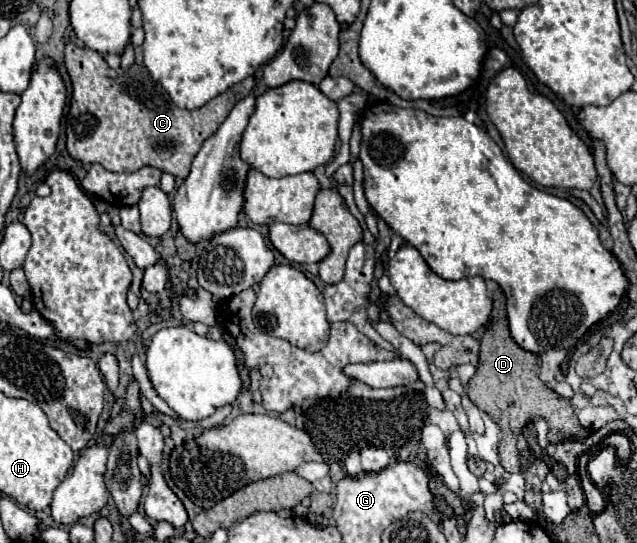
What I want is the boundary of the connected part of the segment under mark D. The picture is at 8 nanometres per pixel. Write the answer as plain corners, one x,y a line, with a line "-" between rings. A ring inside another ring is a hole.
502,291
494,293
494,309
490,315
490,323
480,341
480,361
476,367
476,375
468,383
466,393
480,411
486,411
494,419
494,423
502,427
502,441
498,447
498,457
500,457
500,465
508,473
520,471
520,461
516,455
516,439
529,421
537,419
548,421
550,443
580,439
588,435
588,431
580,427
570,403
558,393
554,393
552,389
548,389
538,379
538,357
524,351
510,337
508,319
506,319
506,301
504,301
-
504,385
510,385
510,387
504,387
-
490,393
492,393
492,399
490,399

